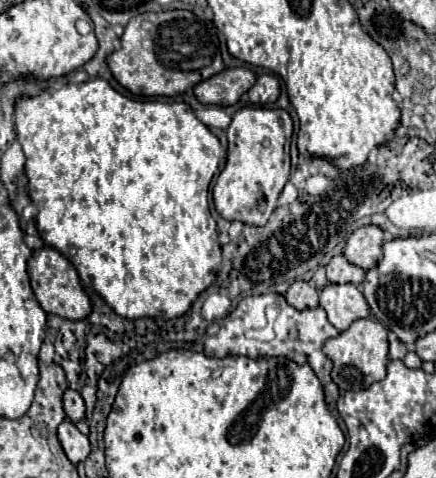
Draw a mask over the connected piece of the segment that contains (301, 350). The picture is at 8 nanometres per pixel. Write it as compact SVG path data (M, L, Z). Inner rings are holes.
M269 293L269 295L251 295L239 301L235 311L231 311L225 319L215 321L207 327L207 339L205 339L205 355L207 357L227 357L227 355L245 355L251 359L257 357L287 357L295 363L309 363L317 377L323 383L325 399L327 403L337 401L337 385L331 379L333 361L323 355L321 347L327 339L337 337L341 331L333 327L327 321L327 315L321 307L317 309L305 309L299 311L291 307L283 295ZM291 331L297 331L295 337L291 337Z

